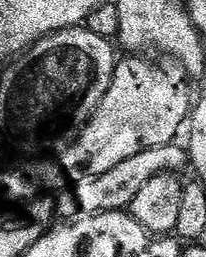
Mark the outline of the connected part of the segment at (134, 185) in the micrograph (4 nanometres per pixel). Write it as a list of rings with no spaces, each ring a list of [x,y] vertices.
[[[172,142],[168,145],[156,145],[156,149],[144,149],[144,153],[136,153],[136,157],[120,161],[120,165],[108,169],[108,173],[100,173],[100,177],[88,177],[73,184],[57,196],[57,214],[63,220],[73,221],[83,215],[99,215],[101,211],[126,211],[136,193],[140,193],[141,187],[147,181],[152,181],[152,177],[167,173],[182,173],[182,170],[187,170],[187,148],[178,146],[177,142]]]

